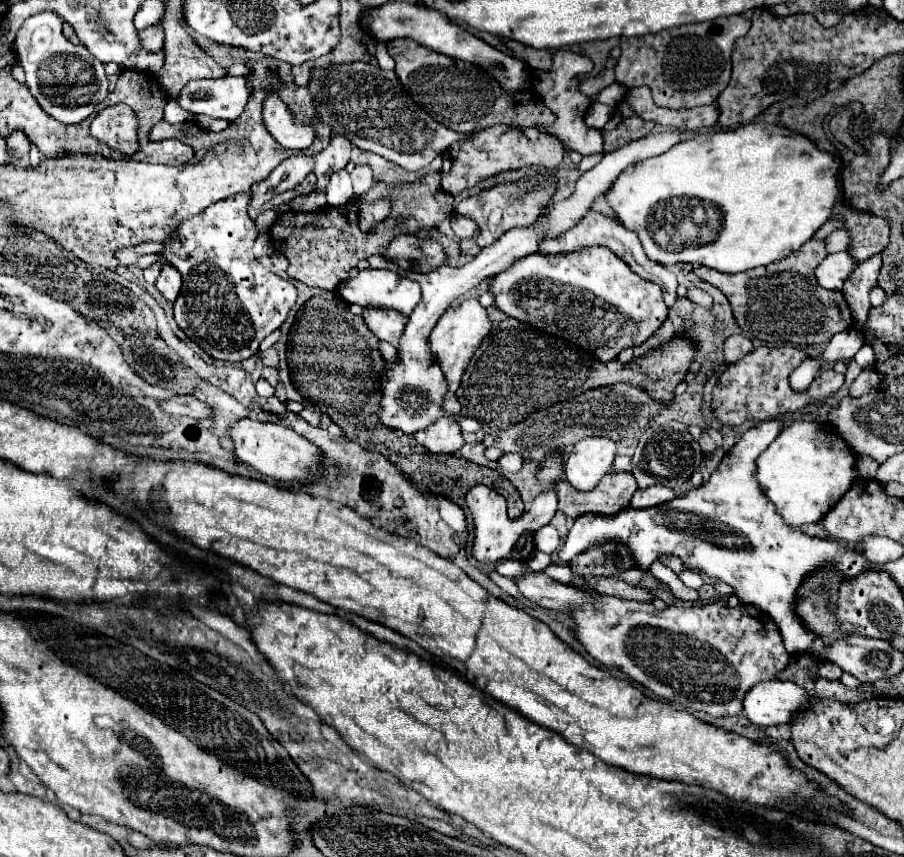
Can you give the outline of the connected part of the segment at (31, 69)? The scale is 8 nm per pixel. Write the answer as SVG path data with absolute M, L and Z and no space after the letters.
M37 13L17 31L15 47L27 87L43 111L65 125L79 125L107 97L107 77L103 63L99 63L87 47L73 45L63 37L61 25L63 21L55 13Z

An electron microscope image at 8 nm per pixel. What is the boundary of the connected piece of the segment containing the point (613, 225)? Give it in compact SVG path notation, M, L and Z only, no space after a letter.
M587 213L587 217L583 219L583 223L579 223L577 227L573 227L573 229L561 233L561 235L555 237L555 239L545 237L545 239L539 243L537 251L539 251L539 253L545 253L545 255L559 255L559 253L579 251L579 249L585 249L585 247L607 247L607 249L611 249L611 251L613 251L617 257L621 257L637 275L641 275L643 279L647 279L647 281L651 281L651 283L657 283L657 285L663 289L663 299L665 299L667 307L673 307L673 305L675 305L675 301L677 301L677 285L679 285L675 273L671 273L667 267L663 267L663 265L659 265L659 263L653 263L653 261L645 255L645 251L643 251L643 247L641 247L641 243L639 243L639 237L637 237L633 231L627 231L617 219L609 219L609 217L601 215L601 213Z

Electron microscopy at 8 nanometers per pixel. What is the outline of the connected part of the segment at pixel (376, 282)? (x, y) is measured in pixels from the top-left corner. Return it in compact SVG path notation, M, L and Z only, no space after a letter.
M367 269L355 279L347 279L339 287L339 295L347 303L359 303L361 307L387 307L409 315L421 301L419 283L401 277L389 269Z

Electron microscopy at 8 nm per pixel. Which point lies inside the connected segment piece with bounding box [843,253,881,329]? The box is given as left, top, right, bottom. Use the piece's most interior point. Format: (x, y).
(856, 289)

